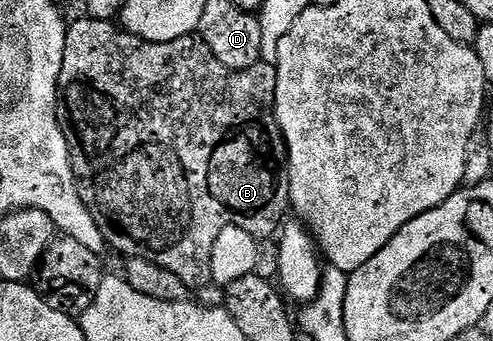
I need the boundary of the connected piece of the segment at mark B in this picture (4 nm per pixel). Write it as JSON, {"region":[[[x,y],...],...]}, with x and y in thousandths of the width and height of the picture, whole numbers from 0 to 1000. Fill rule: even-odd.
{"region":[[[168,50],[170,56],[144,59],[138,67],[138,94],[134,97],[134,144],[126,167],[126,214],[122,217],[122,252],[118,258],[122,287],[126,293],[126,326],[134,340],[136,370],[142,375],[142,419],[148,434],[170,466],[160,460],[148,463],[146,493],[154,501],[154,522],[162,540],[162,575],[174,601],[174,613],[183,613],[183,625],[195,642],[199,672],[211,686],[211,710],[223,727],[229,724],[235,736],[245,736],[252,754],[266,754],[270,760],[294,760],[296,765],[312,765],[320,777],[329,777],[329,789],[345,789],[345,801],[357,804],[369,824],[369,836],[377,836],[385,848],[398,842],[424,839],[430,830],[430,792],[426,789],[426,754],[434,754],[434,707],[442,695],[442,683],[450,683],[450,672],[460,666],[481,666],[483,672],[499,672],[499,683],[507,683],[523,707],[538,707],[562,686],[570,674],[572,657],[578,651],[580,633],[586,628],[588,598],[584,581],[588,578],[588,543],[584,540],[584,437],[576,428],[574,405],[558,402],[552,408],[552,384],[556,396],[556,375],[560,372],[560,264],[564,261],[564,214],[558,194],[540,182],[517,185],[507,202],[491,202],[477,208],[475,202],[458,202],[458,191],[450,191],[450,179],[442,179],[442,167],[434,167],[434,155],[426,155],[426,132],[418,132],[418,120],[406,111],[404,100],[391,97],[377,109],[361,109],[353,120],[329,120],[327,126],[306,126],[294,114],[284,114],[276,103],[268,103],[262,91],[245,85],[225,56],[189,56],[185,50]],[[227,642],[254,677],[260,689],[241,689],[239,680],[227,677]]]}

